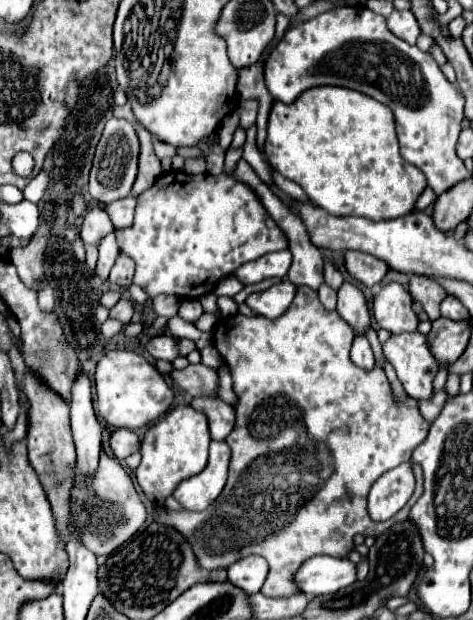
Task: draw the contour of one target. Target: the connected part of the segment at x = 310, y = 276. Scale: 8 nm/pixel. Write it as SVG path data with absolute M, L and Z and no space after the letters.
M243 158L237 162L235 170L231 172L231 178L235 178L237 182L243 182L243 184L249 184L253 188L253 192L257 194L257 198L261 200L261 204L265 206L265 210L269 212L269 216L285 232L285 236L289 240L289 252L293 254L293 264L291 264L291 268L287 272L287 280L293 282L295 286L309 286L309 288L315 288L317 290L321 286L321 282L323 282L323 256L321 256L321 250L311 242L311 238L309 238L309 234L305 230L305 224L303 224L301 216L297 212L293 212L289 206L285 206L281 202L281 198L265 182L259 180L259 176L253 172L253 168Z

